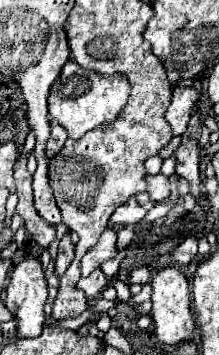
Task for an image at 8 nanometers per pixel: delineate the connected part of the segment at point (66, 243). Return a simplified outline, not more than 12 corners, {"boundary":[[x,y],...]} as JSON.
{"boundary":[[65,234],[59,242],[55,274],[63,276],[75,256],[75,244]]}

